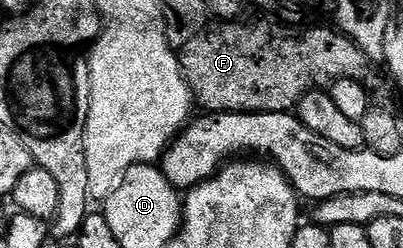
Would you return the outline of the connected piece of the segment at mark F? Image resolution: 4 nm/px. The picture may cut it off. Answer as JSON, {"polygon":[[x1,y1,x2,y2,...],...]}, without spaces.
{"polygon":[[217,22,207,26,191,42,179,49,181,72,193,95,196,107,210,112,293,112,308,92,328,89,337,80,369,82,374,65,356,42,344,32,329,28,309,28,302,36,288,36,288,31,272,32,265,24]]}

